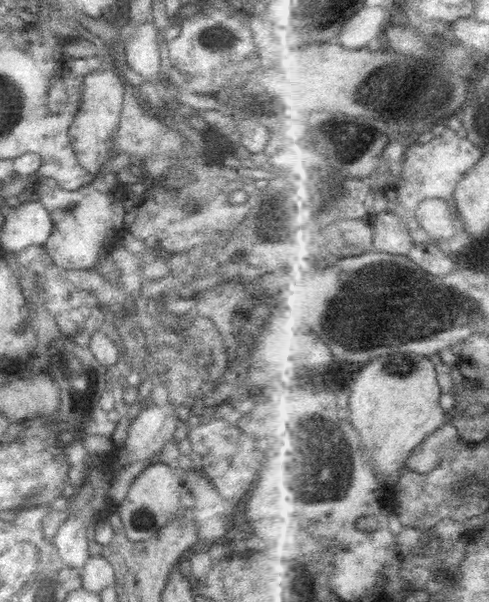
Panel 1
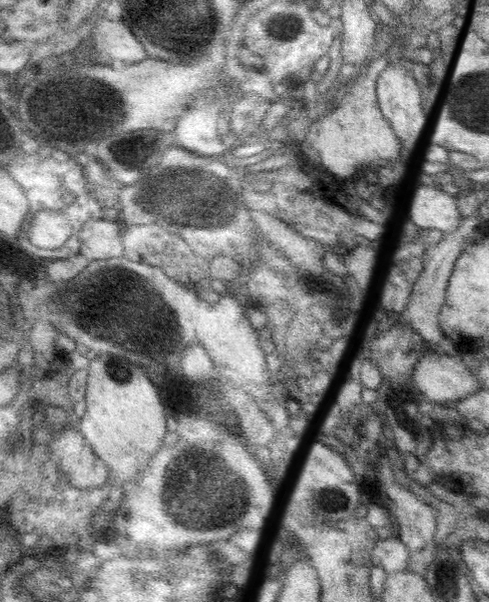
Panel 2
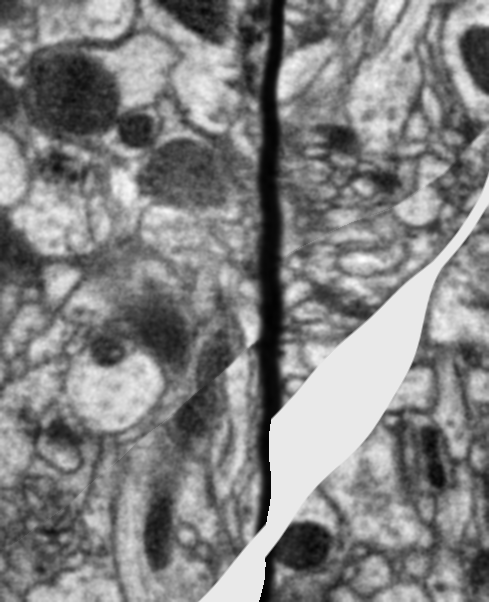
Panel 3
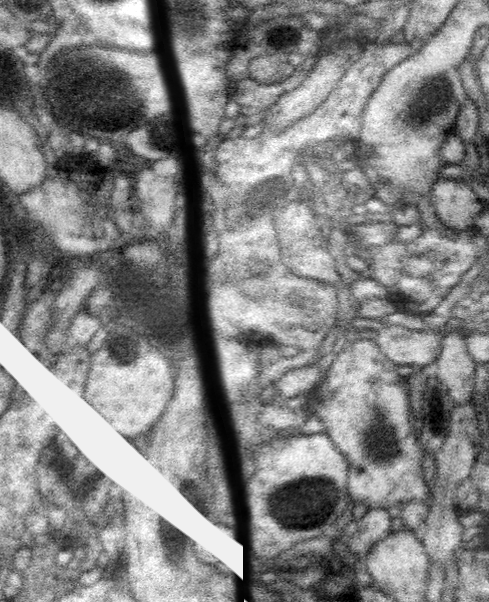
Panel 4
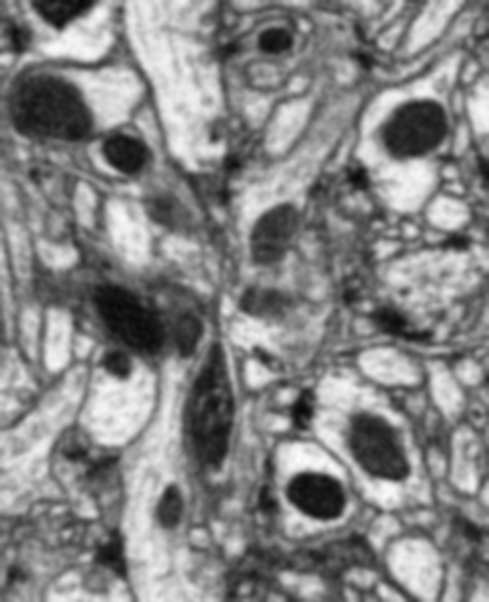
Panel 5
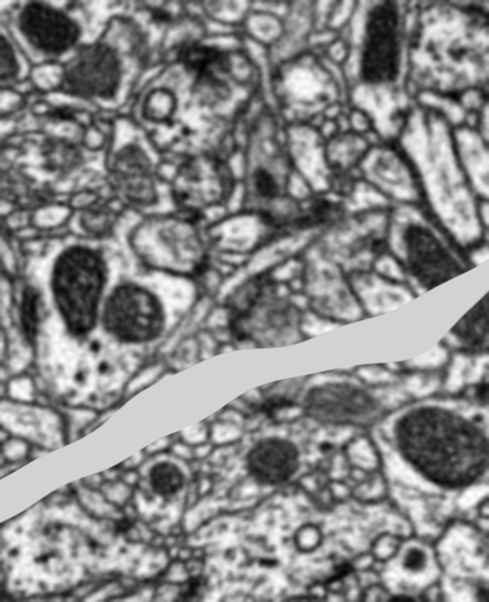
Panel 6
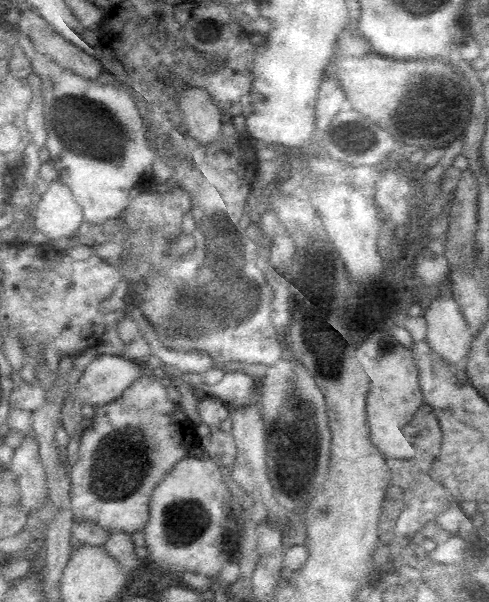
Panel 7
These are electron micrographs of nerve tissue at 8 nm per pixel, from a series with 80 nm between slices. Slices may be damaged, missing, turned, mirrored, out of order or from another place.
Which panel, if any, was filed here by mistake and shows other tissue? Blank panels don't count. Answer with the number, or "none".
6

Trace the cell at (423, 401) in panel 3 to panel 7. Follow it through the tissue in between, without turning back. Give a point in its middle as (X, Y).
(109, 377)

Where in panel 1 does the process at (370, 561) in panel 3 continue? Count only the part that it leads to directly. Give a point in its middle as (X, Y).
(97, 573)

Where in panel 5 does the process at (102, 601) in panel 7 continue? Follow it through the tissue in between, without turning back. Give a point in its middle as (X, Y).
(415, 565)

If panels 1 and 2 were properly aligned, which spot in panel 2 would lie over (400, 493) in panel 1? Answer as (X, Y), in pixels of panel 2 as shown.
(101, 513)

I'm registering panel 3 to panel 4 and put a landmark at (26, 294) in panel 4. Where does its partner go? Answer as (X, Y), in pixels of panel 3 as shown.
(8, 299)

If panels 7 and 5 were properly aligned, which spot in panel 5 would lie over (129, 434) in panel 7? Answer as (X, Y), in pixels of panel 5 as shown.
(358, 415)

